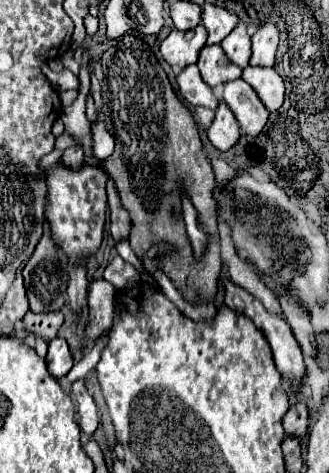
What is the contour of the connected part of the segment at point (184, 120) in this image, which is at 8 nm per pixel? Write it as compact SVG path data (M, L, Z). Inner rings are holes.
M126 33L120 41L110 45L110 49L102 55L100 63L102 63L102 73L104 73L102 77L102 99L104 99L102 121L106 125L106 131L116 141L116 149L104 161L104 167L116 183L122 205L130 211L130 219L132 219L130 245L136 255L142 255L158 241L172 243L176 249L168 257L162 259L160 263L162 269L174 279L176 287L184 293L186 299L212 301L216 293L216 283L218 283L222 261L220 261L220 243L218 243L218 227L216 227L216 201L212 197L214 173L212 173L212 167L206 155L202 153L202 141L198 135L196 121L190 109L176 97L164 69L160 67L154 53L142 39ZM182 195L188 195L190 201L194 203L200 225L204 233L208 235L206 253L200 259L194 259L192 245L188 243L188 235L184 233L184 227L182 227L182 219L180 219Z

